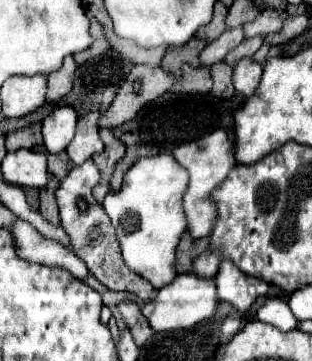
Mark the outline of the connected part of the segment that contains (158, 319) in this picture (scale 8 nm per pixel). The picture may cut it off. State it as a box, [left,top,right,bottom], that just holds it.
[143,273,219,333]

